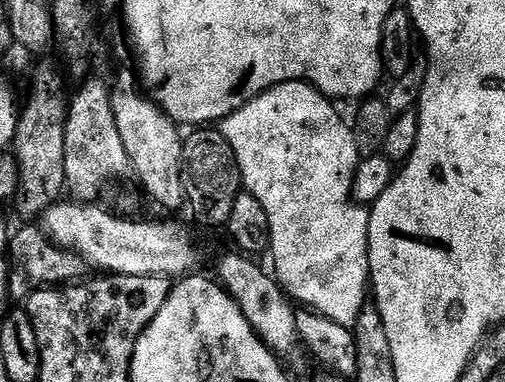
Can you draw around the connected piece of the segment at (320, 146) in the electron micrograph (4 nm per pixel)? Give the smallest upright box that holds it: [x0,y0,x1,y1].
[219,82,370,328]

